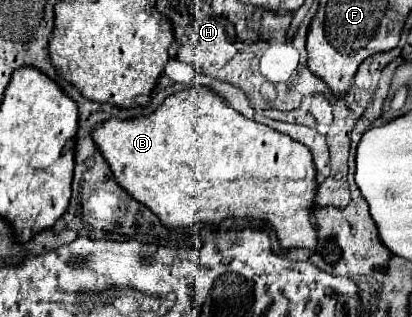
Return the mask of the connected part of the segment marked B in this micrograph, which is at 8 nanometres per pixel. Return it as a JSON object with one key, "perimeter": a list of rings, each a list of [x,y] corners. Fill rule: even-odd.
{"perimeter":[[[193,86],[193,88],[187,88],[187,90],[181,90],[181,92],[175,92],[175,94],[167,96],[163,100],[163,104],[153,114],[135,116],[135,118],[129,118],[129,120],[109,118],[103,124],[95,126],[91,136],[93,136],[93,142],[97,144],[97,150],[101,152],[105,162],[109,164],[117,184],[131,198],[135,198],[137,202],[145,204],[161,220],[161,224],[165,224],[165,226],[193,226],[197,222],[219,224],[225,218],[247,218],[247,216],[251,216],[251,218],[265,220],[265,222],[269,222],[275,228],[277,240],[279,240],[283,250],[293,250],[293,248],[309,248],[309,250],[313,250],[315,244],[317,244],[317,230],[315,230],[315,226],[311,222],[311,214],[309,214],[309,208],[315,204],[315,190],[317,190],[315,166],[313,166],[313,158],[311,158],[309,148],[305,144],[293,140],[287,134],[281,134],[281,132],[277,132],[277,130],[273,130],[273,128],[269,128],[265,124],[259,124],[259,122],[255,122],[251,118],[245,118],[235,108],[231,108],[219,94],[215,94],[213,90],[209,90],[205,86]]]}

